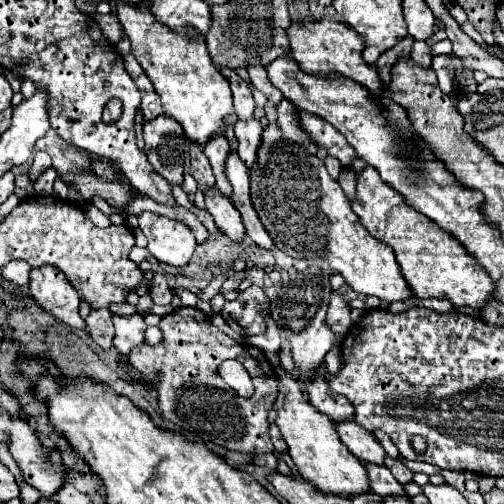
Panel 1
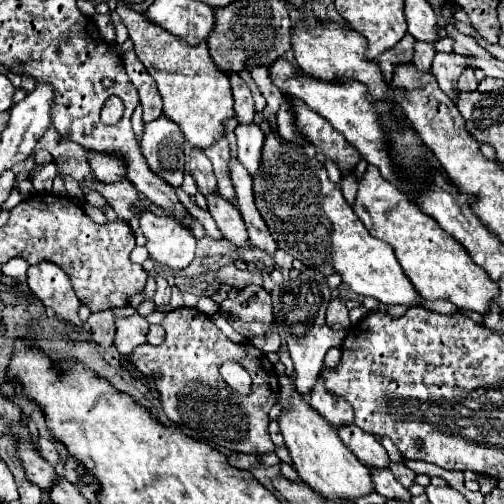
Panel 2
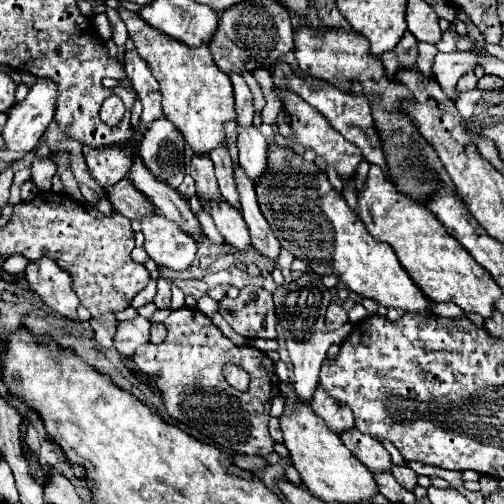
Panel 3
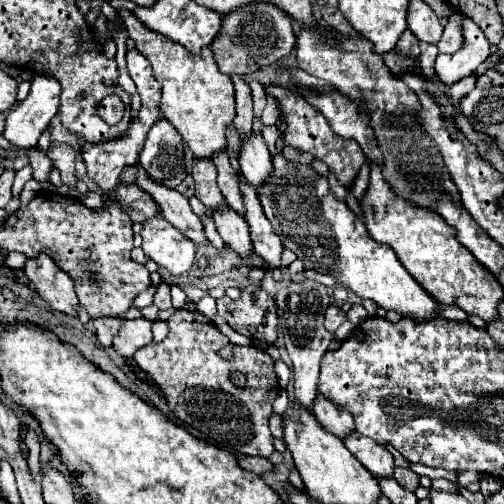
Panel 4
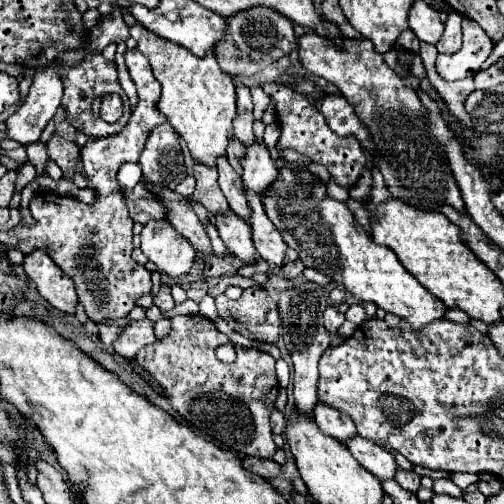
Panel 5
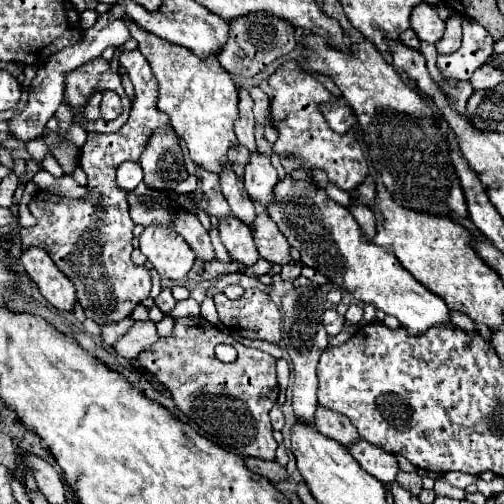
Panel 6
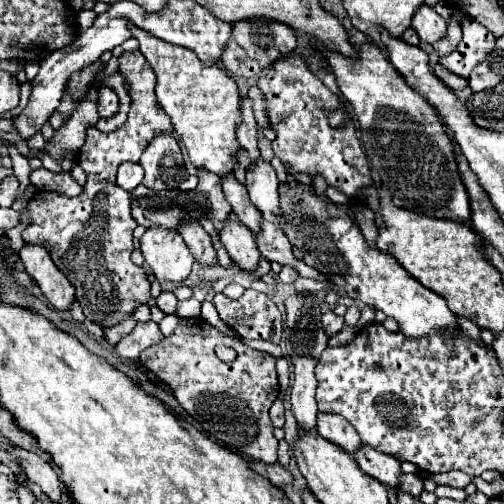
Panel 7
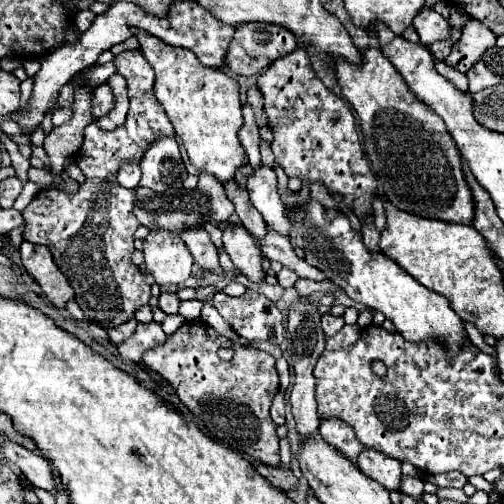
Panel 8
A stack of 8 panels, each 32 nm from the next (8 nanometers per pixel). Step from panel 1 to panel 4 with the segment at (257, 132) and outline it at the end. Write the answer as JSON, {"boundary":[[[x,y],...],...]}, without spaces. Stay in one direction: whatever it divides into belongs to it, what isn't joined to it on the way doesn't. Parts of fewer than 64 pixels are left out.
{"boundary":[[[252,134],[246,142],[242,142],[240,168],[242,168],[244,180],[248,180],[248,184],[256,190],[260,188],[260,184],[264,184],[272,176],[272,172],[274,172],[272,156],[270,156],[262,136]]]}

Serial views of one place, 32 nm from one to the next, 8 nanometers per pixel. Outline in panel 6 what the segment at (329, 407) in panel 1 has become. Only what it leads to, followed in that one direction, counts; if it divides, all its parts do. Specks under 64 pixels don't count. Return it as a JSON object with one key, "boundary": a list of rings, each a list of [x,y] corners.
{"boundary":[[[318,408],[314,424],[316,424],[316,430],[320,434],[324,434],[326,438],[336,440],[346,450],[350,450],[352,444],[356,444],[360,440],[360,436],[358,436],[356,428],[352,426],[352,422],[346,416],[338,414],[338,412],[330,412],[330,410]]]}

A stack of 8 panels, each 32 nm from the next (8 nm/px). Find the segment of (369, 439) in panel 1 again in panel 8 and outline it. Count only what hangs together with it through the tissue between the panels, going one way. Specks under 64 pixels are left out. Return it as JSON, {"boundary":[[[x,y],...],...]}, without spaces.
{"boundary":[[[364,448],[358,456],[358,468],[378,484],[382,484],[386,490],[394,492],[400,490],[400,480],[402,480],[402,470],[400,462],[394,458],[388,458],[376,450]]]}

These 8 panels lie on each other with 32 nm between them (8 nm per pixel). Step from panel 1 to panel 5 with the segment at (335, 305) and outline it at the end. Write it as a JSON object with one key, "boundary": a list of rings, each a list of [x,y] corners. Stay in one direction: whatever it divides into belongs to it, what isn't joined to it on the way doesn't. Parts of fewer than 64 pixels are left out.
{"boundary":[[[334,306],[326,308],[326,312],[324,312],[324,328],[326,328],[330,334],[336,334],[338,328],[342,326],[342,322],[344,322],[344,314],[340,314]]]}

